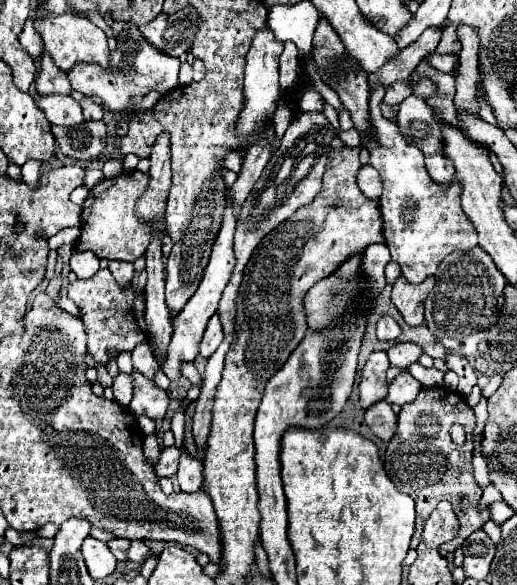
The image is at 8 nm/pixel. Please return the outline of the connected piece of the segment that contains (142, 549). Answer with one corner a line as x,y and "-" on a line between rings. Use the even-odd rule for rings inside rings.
133,541
131,547
129,547
129,551
127,551
127,557
129,557
129,561
143,563
145,559
153,557
153,553
151,553
151,549
143,541

